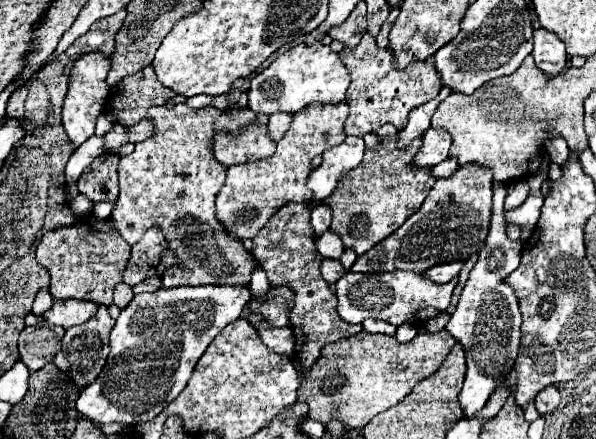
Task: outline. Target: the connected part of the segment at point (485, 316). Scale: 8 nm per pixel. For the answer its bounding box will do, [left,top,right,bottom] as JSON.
[446,182,522,417]

